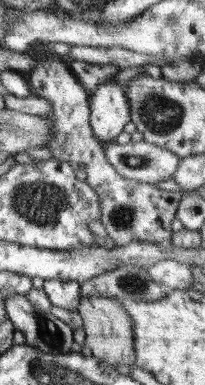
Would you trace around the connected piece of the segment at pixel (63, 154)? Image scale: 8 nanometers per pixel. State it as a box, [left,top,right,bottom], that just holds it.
[28,44,182,247]

